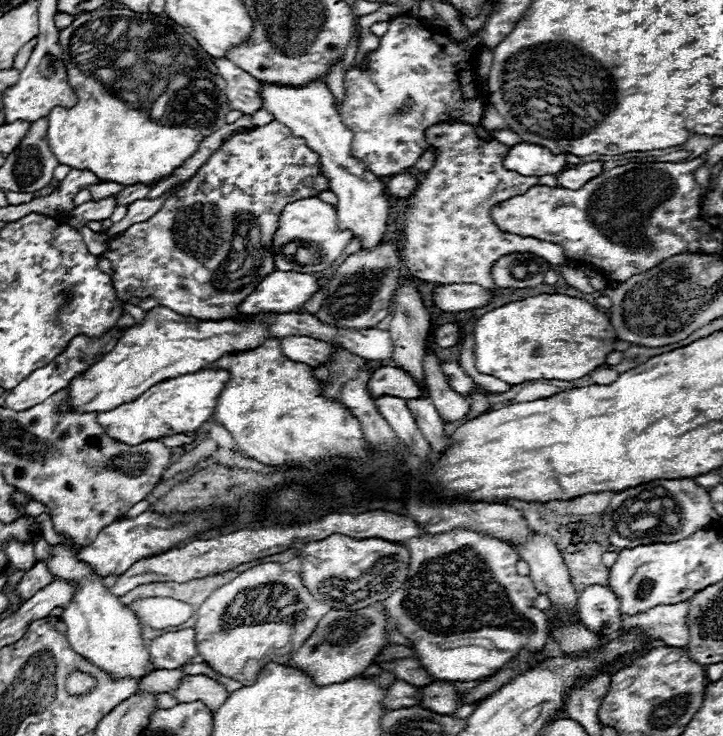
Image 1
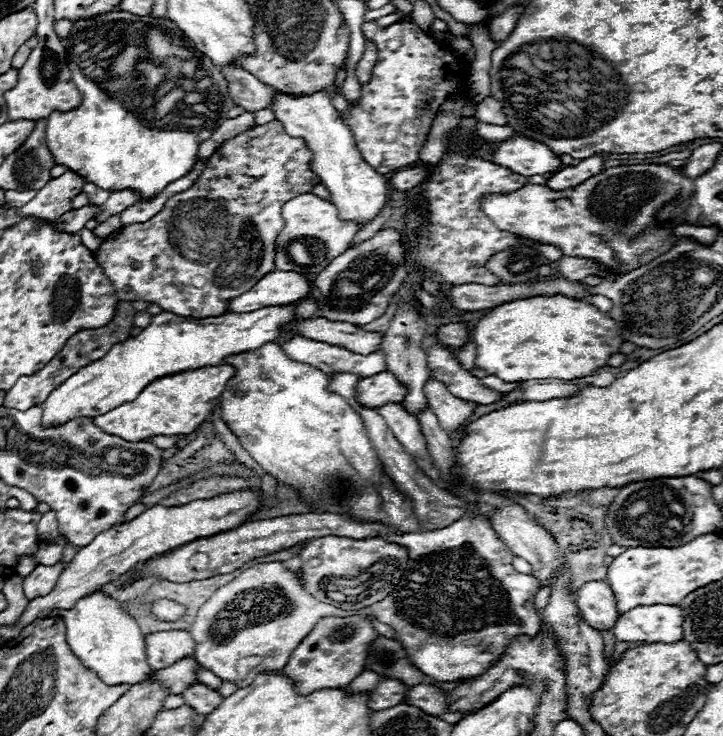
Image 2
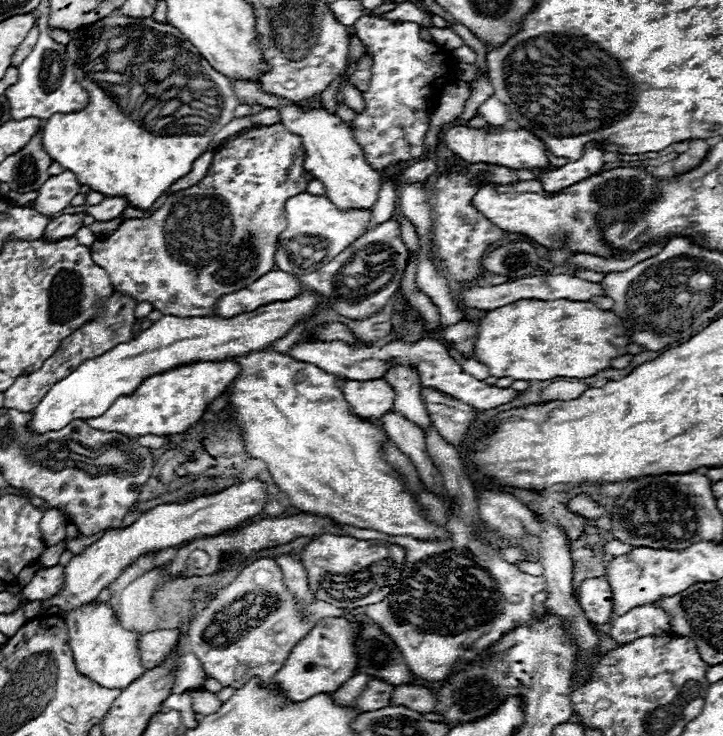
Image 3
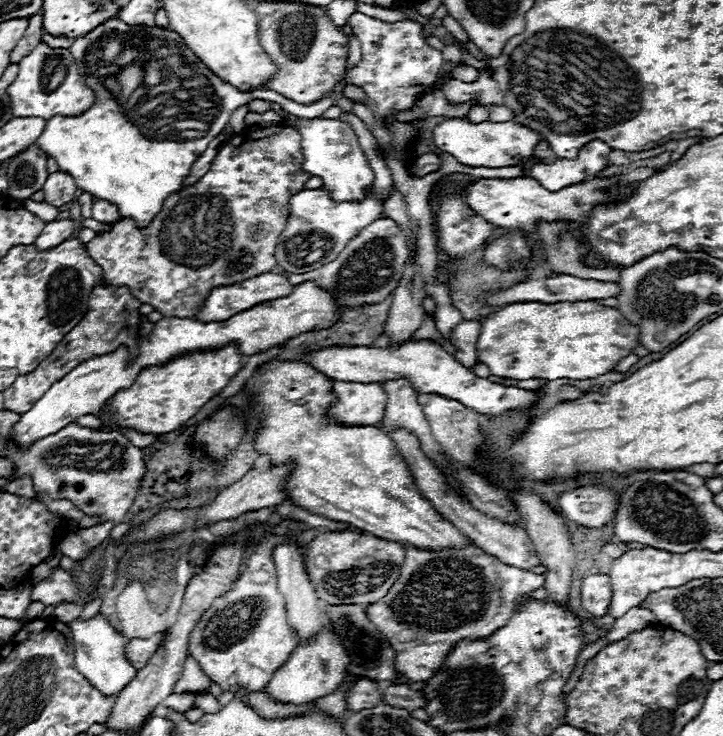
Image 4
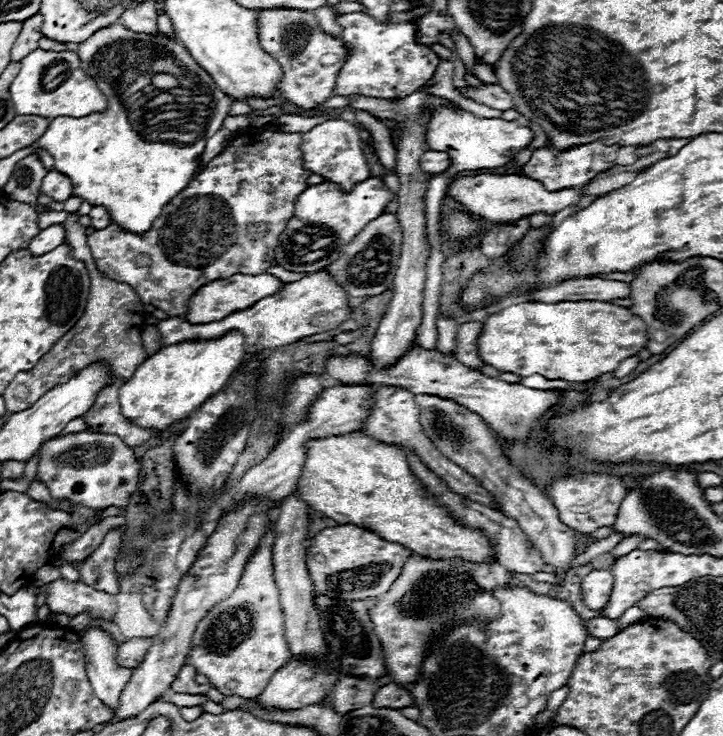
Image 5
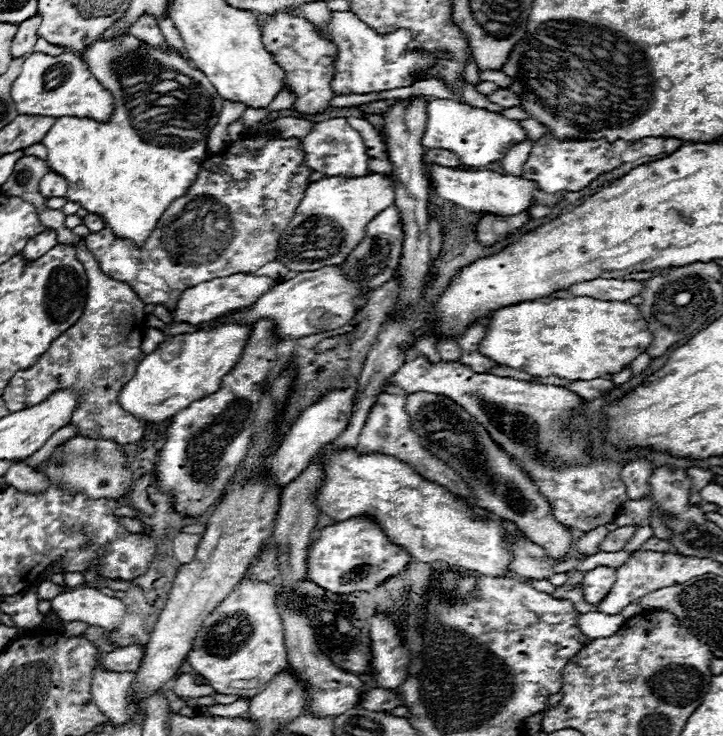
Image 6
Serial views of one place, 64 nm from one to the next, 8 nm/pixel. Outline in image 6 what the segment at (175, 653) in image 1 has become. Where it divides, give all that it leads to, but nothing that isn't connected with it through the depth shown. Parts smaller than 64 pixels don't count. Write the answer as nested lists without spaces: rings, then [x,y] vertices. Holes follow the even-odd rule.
[[[128,646],[128,648],[116,648],[100,658],[100,664],[108,668],[108,672],[136,672],[142,662],[142,648]]]

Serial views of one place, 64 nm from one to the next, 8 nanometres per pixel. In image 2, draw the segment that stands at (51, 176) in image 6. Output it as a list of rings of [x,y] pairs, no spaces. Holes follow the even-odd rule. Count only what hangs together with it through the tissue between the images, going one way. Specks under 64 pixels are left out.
[[[66,172],[58,178],[48,180],[44,188],[38,190],[36,198],[20,208],[22,214],[34,214],[44,220],[56,220],[72,208],[72,198],[82,192],[86,180],[76,172]]]

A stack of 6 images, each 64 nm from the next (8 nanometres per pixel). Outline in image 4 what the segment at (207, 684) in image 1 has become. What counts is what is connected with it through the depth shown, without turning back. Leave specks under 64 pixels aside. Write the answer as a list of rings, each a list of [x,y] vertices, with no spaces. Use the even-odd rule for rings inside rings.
[[[200,692],[200,694],[196,694],[194,706],[196,706],[196,708],[202,708],[206,714],[220,712],[220,708],[222,708],[222,706],[218,704],[218,700],[216,700],[212,694],[208,694],[208,692]]]

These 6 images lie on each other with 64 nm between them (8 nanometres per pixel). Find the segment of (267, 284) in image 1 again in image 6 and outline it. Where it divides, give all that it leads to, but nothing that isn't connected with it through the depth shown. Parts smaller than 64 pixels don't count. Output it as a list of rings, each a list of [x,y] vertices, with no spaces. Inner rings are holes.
[[[232,274],[232,276],[224,276],[224,278],[214,278],[208,282],[202,282],[194,288],[188,288],[182,292],[180,300],[176,302],[176,308],[172,310],[172,322],[174,324],[190,324],[190,326],[198,326],[198,324],[206,324],[230,310],[238,310],[238,308],[248,308],[252,306],[264,292],[268,292],[276,282],[272,278],[266,276],[252,276],[252,274]]]

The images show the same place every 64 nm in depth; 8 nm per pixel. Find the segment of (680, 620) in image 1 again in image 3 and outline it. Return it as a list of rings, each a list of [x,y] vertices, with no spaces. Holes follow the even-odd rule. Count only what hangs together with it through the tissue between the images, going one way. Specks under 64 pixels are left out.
[[[636,606],[622,616],[616,616],[610,624],[610,638],[624,644],[648,634],[672,634],[668,616],[654,606]]]

